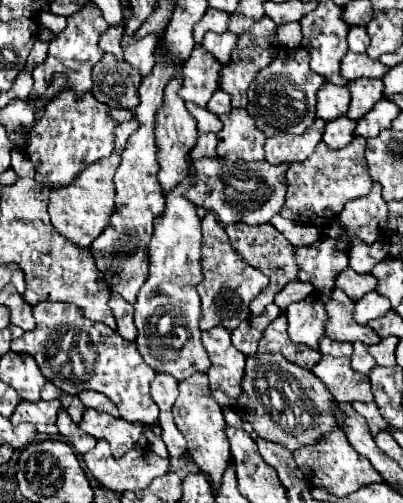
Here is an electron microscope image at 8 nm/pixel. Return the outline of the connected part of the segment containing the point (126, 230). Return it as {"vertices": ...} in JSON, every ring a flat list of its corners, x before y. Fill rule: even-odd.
{"vertices":[[157,63,139,87,139,105,135,107,135,119,139,121,139,129,129,137,125,151,121,153,121,163,115,173,117,187,117,211,113,213,107,229,95,239,91,245,95,263,99,271,105,275,107,287,119,293,125,301,135,303,135,295,141,285,147,281,149,273,149,257,147,245,153,233,153,217,163,213,163,191,157,181,159,161,157,161,157,145,155,145,155,113,163,103,163,89,167,81,173,77,175,69,171,63]]}

